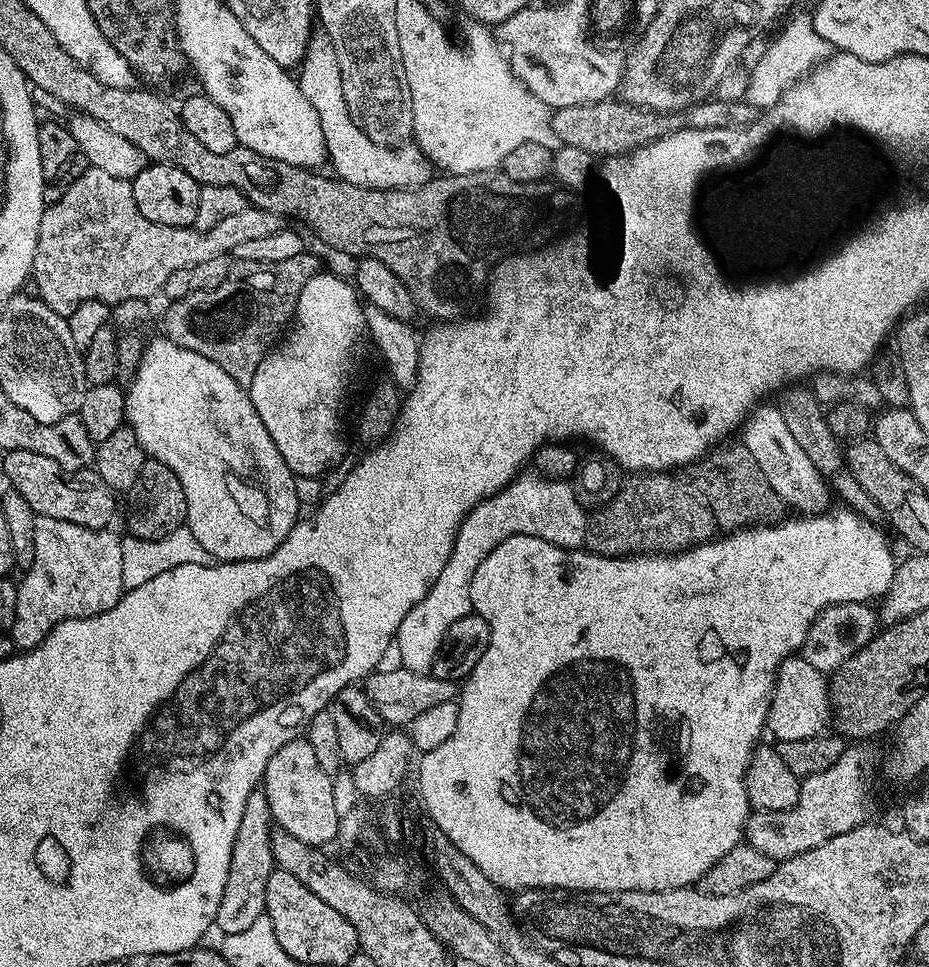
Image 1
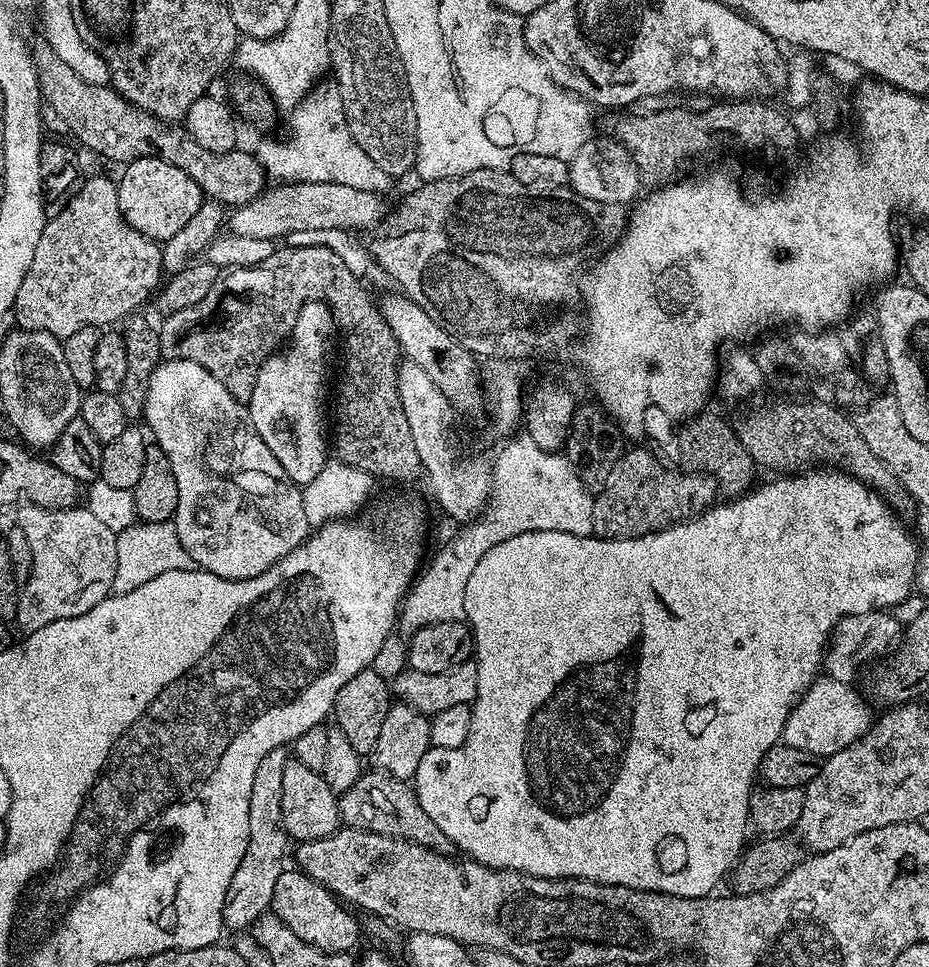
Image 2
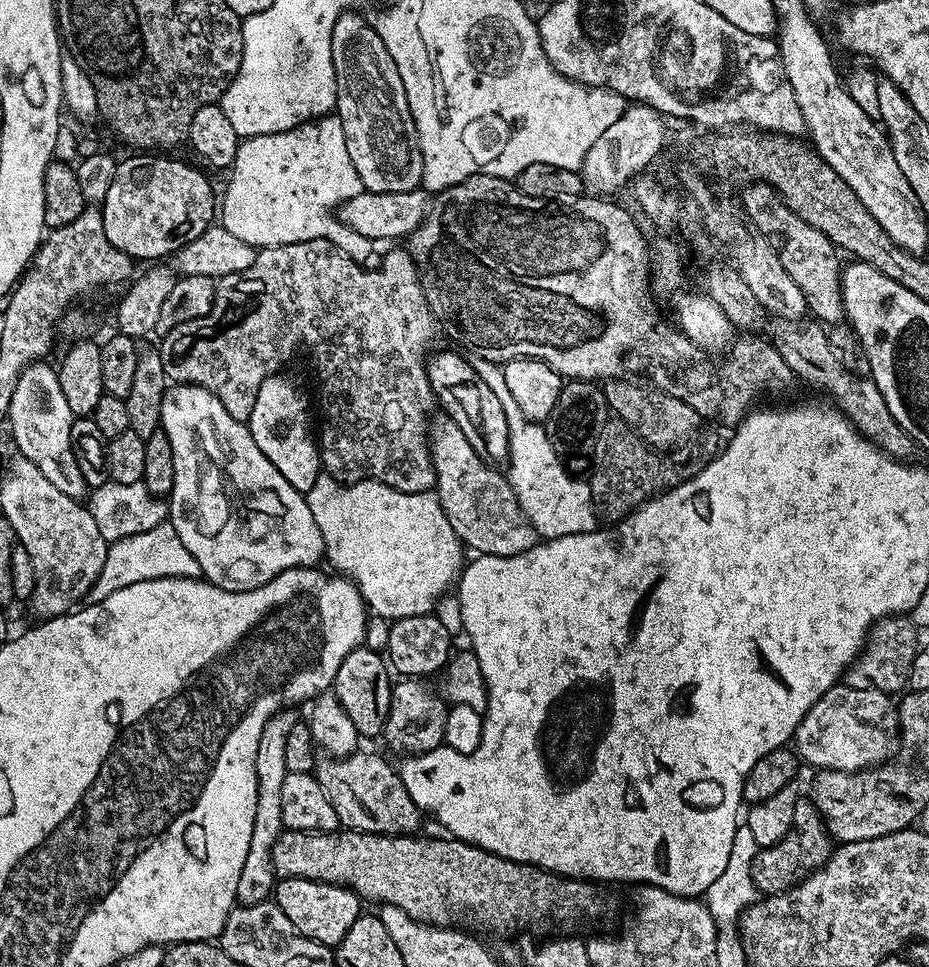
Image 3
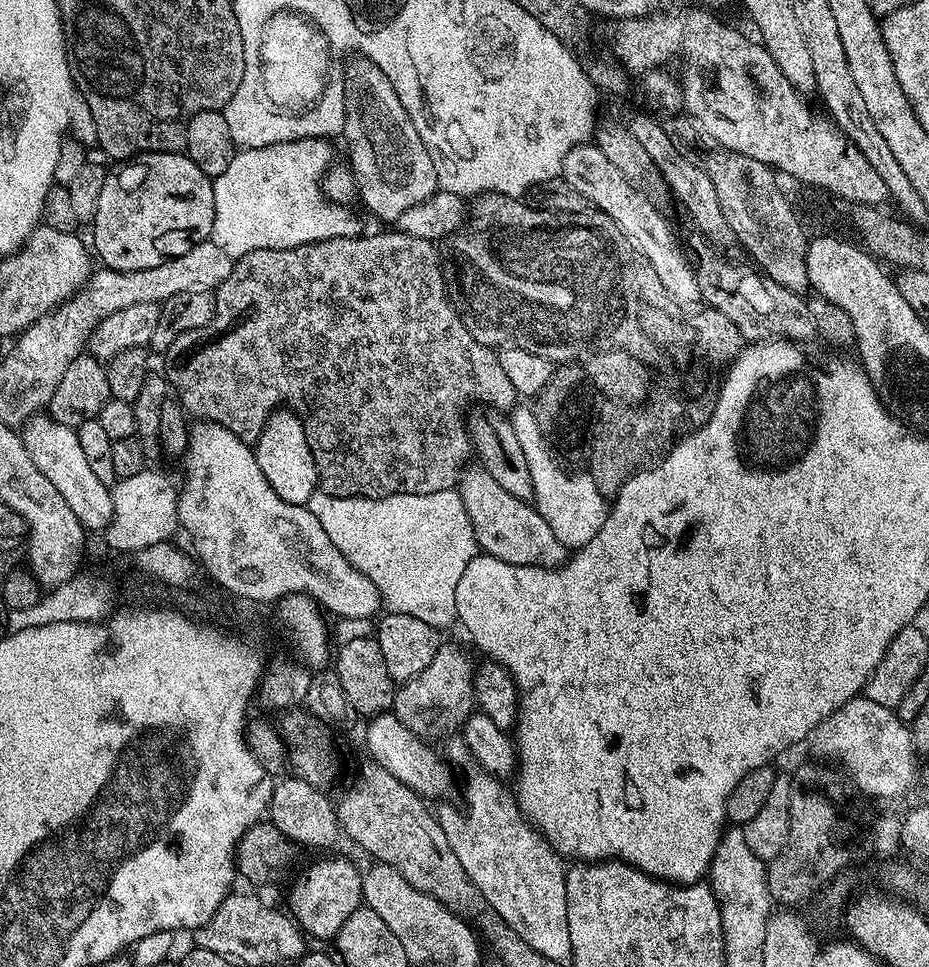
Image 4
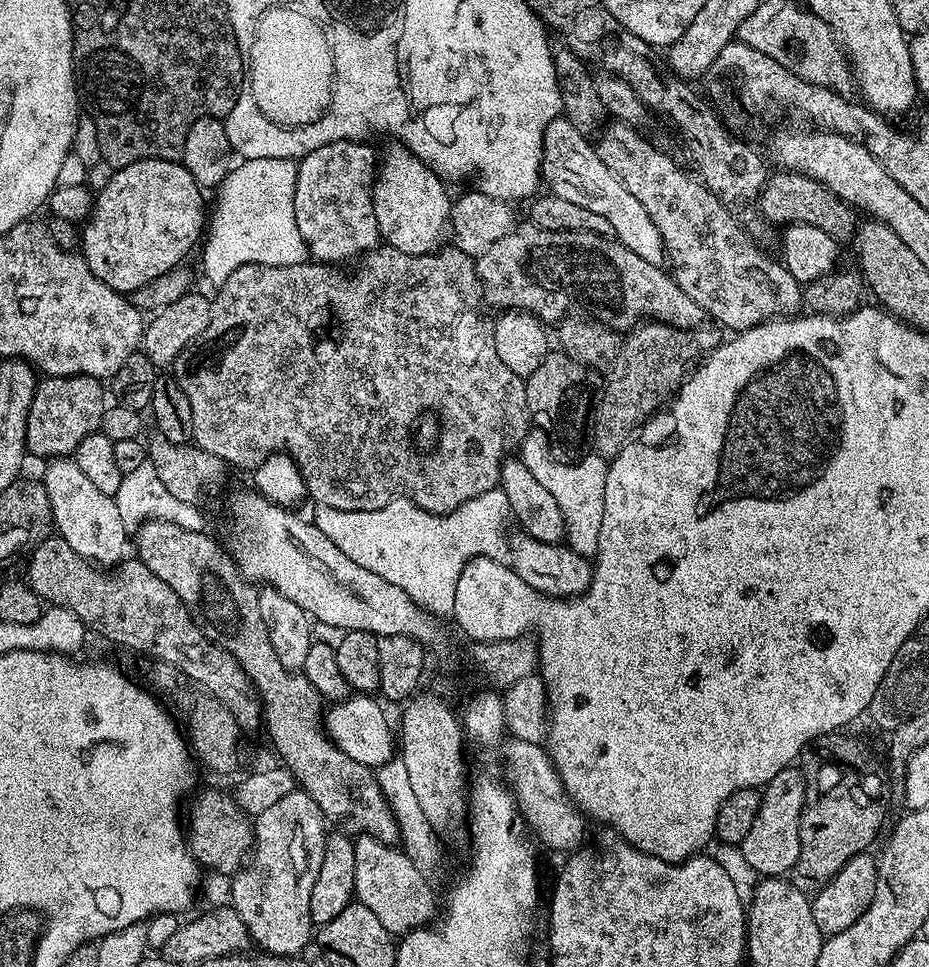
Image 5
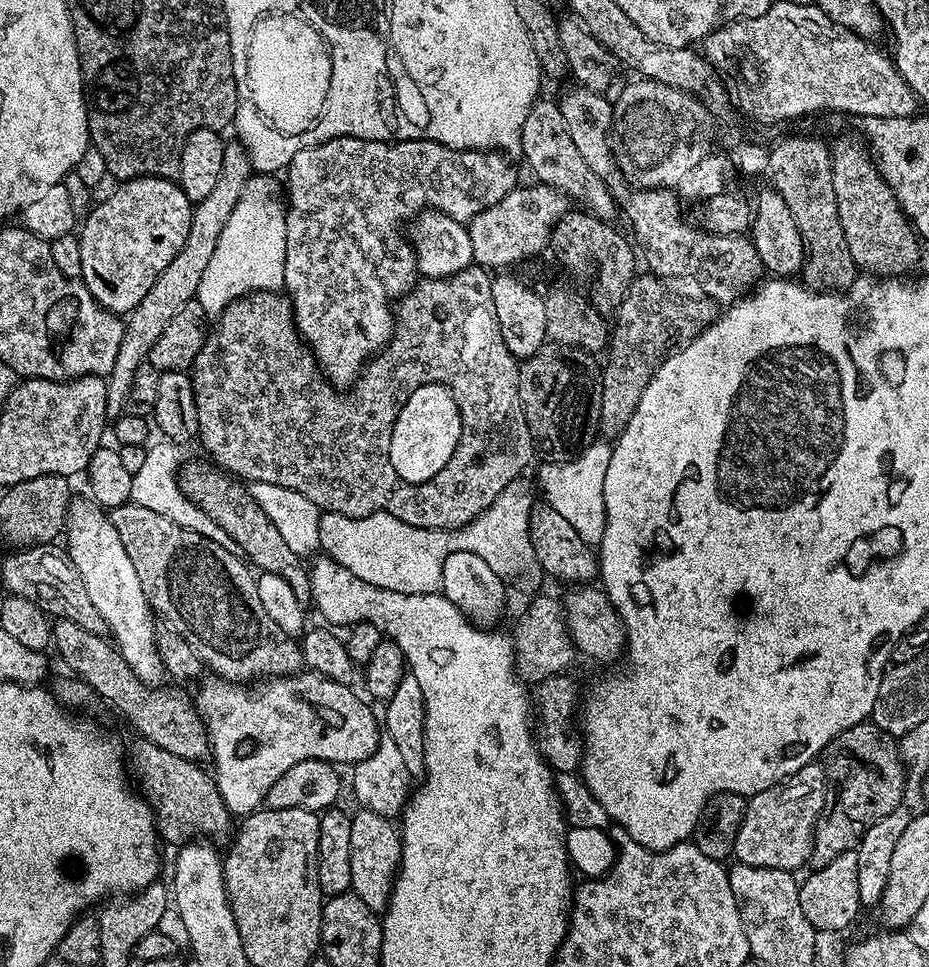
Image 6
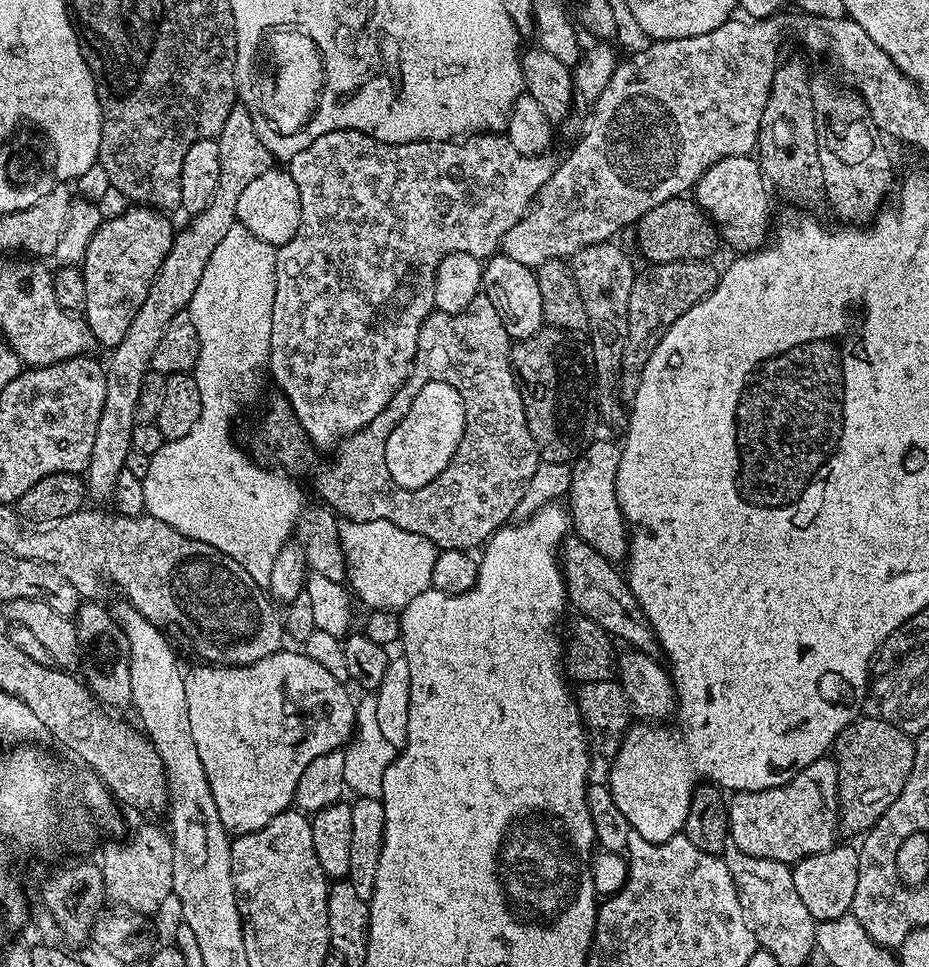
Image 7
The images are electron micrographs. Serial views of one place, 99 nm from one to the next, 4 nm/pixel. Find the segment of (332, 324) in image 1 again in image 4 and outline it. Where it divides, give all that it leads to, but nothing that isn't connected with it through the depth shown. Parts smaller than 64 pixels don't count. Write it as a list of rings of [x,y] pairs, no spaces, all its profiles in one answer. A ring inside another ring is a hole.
[[[276,410],[268,417],[260,437],[254,441],[256,461],[266,474],[266,482],[274,488],[274,494],[291,504],[307,505],[318,490],[320,475],[314,466],[314,454],[310,454],[308,435],[304,423],[292,410]]]

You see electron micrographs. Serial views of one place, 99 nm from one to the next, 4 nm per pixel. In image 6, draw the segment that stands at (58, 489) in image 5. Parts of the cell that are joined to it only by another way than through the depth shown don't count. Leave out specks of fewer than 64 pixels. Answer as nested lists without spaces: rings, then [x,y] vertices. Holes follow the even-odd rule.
[[[91,498],[73,499],[68,505],[67,536],[67,559],[72,561],[73,568],[80,575],[82,586],[86,586],[90,602],[94,602],[98,614],[102,614],[108,624],[108,632],[116,647],[142,682],[151,686],[163,685],[166,673],[157,648],[157,621],[142,590],[142,582],[138,582],[138,570],[134,570],[126,554],[126,546],[114,528],[111,515]]]

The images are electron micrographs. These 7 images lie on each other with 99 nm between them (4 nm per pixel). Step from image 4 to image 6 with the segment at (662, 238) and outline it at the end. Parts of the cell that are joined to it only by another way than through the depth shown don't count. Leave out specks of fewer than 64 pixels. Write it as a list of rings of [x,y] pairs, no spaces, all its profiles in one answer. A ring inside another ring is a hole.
[[[537,99],[536,105],[526,114],[526,122],[522,122],[522,134],[520,135],[520,152],[526,163],[532,167],[532,172],[541,184],[549,184],[557,188],[565,196],[576,200],[577,205],[583,206],[592,215],[601,220],[611,221],[612,215],[618,212],[618,201],[612,194],[612,189],[586,166],[586,158],[574,146],[570,138],[570,130],[566,130],[566,121],[560,113],[560,105],[555,99]]]

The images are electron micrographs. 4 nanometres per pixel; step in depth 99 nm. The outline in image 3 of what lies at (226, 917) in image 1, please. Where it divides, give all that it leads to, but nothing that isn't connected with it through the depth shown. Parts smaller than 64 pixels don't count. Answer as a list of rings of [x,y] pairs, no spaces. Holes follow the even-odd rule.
[[[280,709],[264,723],[262,737],[259,738],[258,751],[255,755],[256,803],[254,829],[250,838],[250,849],[245,865],[238,878],[236,899],[242,906],[265,903],[273,893],[276,875],[272,864],[273,843],[284,831],[282,822],[282,785],[289,772],[286,764],[286,742],[292,726],[300,720],[297,709]]]

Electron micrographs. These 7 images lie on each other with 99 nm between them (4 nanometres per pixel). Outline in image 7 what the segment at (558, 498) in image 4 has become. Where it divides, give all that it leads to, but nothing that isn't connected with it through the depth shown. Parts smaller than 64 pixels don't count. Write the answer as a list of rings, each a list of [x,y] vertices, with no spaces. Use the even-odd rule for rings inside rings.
[[[593,439],[581,456],[572,464],[572,481],[566,504],[570,509],[570,524],[575,535],[585,540],[602,558],[620,562],[627,557],[630,528],[618,506],[616,479],[621,445],[612,440]]]

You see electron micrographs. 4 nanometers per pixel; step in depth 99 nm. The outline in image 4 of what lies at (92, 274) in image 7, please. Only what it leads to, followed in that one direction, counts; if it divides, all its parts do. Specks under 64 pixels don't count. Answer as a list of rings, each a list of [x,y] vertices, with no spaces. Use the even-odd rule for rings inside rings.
[[[143,152],[140,156],[134,156],[115,165],[116,168],[107,173],[102,182],[102,195],[98,197],[98,210],[94,218],[90,221],[92,228],[92,244],[96,247],[96,252],[100,255],[100,264],[106,268],[113,268],[118,272],[133,272],[134,270],[150,270],[150,266],[162,266],[170,258],[178,258],[186,254],[194,246],[205,243],[212,235],[214,226],[214,186],[212,185],[213,177],[202,174],[198,166],[184,152]]]

